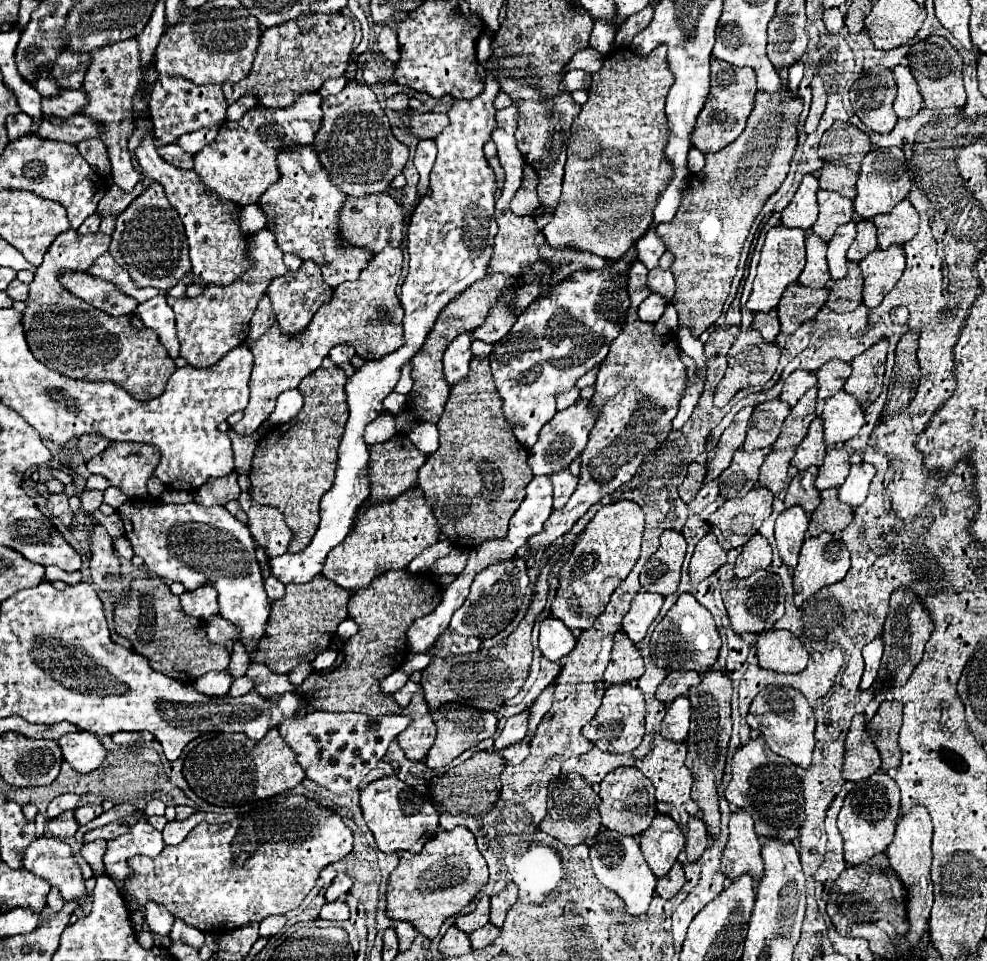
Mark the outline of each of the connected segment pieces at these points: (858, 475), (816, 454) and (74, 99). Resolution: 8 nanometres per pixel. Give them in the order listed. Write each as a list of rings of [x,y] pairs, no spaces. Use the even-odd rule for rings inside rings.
[[[856,463],[850,467],[850,475],[846,477],[840,491],[840,501],[858,507],[864,503],[868,495],[868,485],[876,475],[876,467],[870,463]]]
[[[816,417],[808,429],[806,439],[796,447],[796,455],[792,459],[792,467],[798,471],[804,471],[812,465],[820,467],[824,463],[824,453],[826,453],[826,445],[824,445],[824,433],[822,433],[822,423],[820,417]]]
[[[82,89],[78,91],[60,91],[54,99],[42,99],[42,115],[44,117],[72,117],[76,113],[82,111],[82,107],[86,105],[86,93]]]

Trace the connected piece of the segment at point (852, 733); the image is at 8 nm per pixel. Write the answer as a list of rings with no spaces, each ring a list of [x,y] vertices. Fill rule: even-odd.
[[[856,715],[846,737],[846,761],[842,775],[846,781],[862,781],[874,775],[880,769],[880,763],[880,753],[866,731],[864,715]]]

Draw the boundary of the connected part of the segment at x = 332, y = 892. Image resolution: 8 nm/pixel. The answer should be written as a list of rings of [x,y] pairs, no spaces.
[[[338,875],[338,877],[334,879],[334,883],[328,887],[328,891],[326,891],[326,899],[328,899],[328,901],[344,899],[346,893],[350,891],[350,887],[352,887],[352,879],[350,879],[348,875]]]

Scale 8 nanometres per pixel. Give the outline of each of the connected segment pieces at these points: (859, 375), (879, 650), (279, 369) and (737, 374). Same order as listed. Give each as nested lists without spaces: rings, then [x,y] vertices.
[[[882,339],[852,361],[852,375],[848,377],[844,391],[854,395],[862,409],[874,403],[882,391],[886,351],[888,341]]]
[[[878,635],[872,643],[868,643],[864,647],[864,661],[866,661],[866,669],[864,669],[864,675],[862,675],[862,683],[860,687],[862,689],[870,689],[874,679],[878,677],[878,669],[880,669],[880,659],[882,659],[882,653],[884,653],[884,641],[882,637]]]
[[[386,247],[384,251],[374,255],[374,263],[370,263],[364,273],[360,273],[358,281],[347,281],[334,289],[332,299],[324,303],[310,325],[296,333],[286,335],[280,331],[278,323],[270,327],[250,351],[254,355],[254,367],[250,377],[250,403],[244,409],[244,417],[240,423],[232,425],[238,435],[252,435],[274,411],[276,399],[282,391],[298,387],[300,381],[312,371],[316,371],[328,351],[338,343],[350,343],[358,357],[372,361],[380,359],[386,353],[394,353],[398,347],[404,345],[404,331],[402,331],[402,315],[404,309],[396,297],[396,285],[402,269],[402,249],[400,247]]]
[[[756,329],[742,331],[736,337],[734,345],[730,347],[730,351],[728,351],[728,369],[726,369],[726,375],[722,377],[722,381],[716,387],[714,405],[724,407],[744,387],[758,387],[758,385],[762,387],[762,385],[766,385],[772,379],[774,371],[776,371],[778,359],[780,359],[780,349],[778,349],[776,343],[766,341]]]

